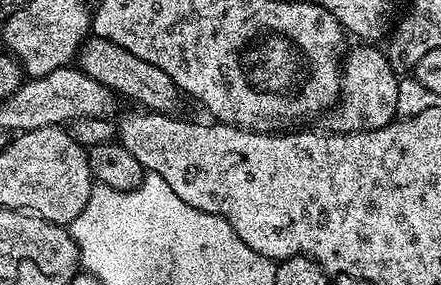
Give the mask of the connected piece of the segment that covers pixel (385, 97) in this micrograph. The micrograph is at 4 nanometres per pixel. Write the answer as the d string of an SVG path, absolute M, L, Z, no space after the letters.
M356 45L343 56L340 68L340 98L338 109L327 116L333 132L373 131L397 118L398 73L390 65L387 54L376 45Z

